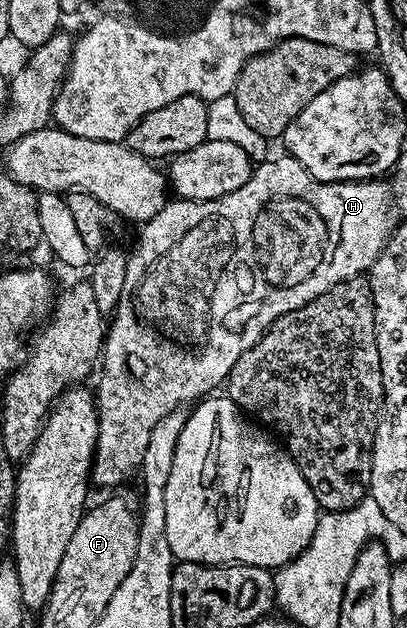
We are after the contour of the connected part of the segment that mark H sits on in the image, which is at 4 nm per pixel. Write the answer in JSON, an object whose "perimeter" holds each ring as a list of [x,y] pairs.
{"perimeter":[[[280,155],[270,156],[268,160],[260,162],[254,168],[253,174],[239,187],[239,191],[231,191],[219,199],[210,201],[187,201],[184,199],[170,200],[164,208],[160,209],[150,221],[140,226],[141,234],[137,237],[137,246],[128,254],[125,266],[127,267],[127,279],[123,279],[123,295],[119,295],[119,303],[111,315],[105,330],[105,348],[101,350],[99,373],[101,378],[95,388],[95,400],[97,403],[97,422],[99,423],[99,435],[97,436],[97,451],[93,459],[93,472],[91,481],[97,485],[117,485],[125,481],[129,476],[136,474],[143,463],[143,451],[147,451],[147,443],[151,443],[151,431],[169,413],[188,406],[206,395],[212,394],[217,384],[228,378],[231,367],[255,344],[262,335],[287,311],[295,311],[311,299],[331,291],[339,283],[347,279],[364,274],[372,269],[375,259],[385,250],[385,243],[391,236],[391,224],[389,225],[389,213],[391,214],[391,189],[384,180],[370,179],[368,181],[320,181],[315,179],[293,157]]]}

